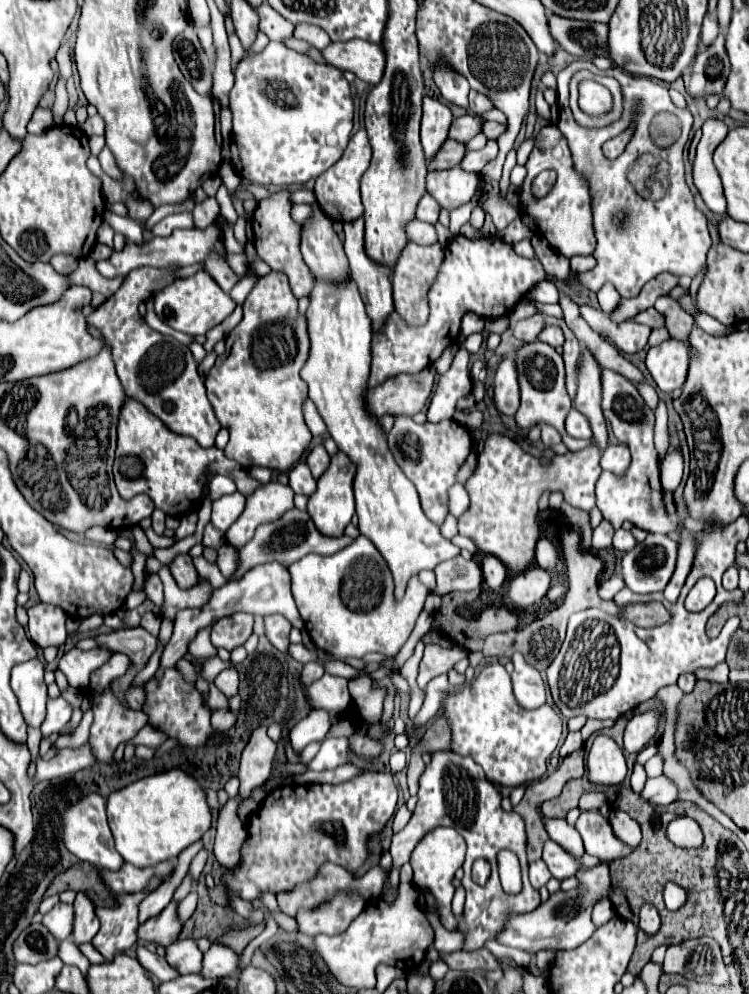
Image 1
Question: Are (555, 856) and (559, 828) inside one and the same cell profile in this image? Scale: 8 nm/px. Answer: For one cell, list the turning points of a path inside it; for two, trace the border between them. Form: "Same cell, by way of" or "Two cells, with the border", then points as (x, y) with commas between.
Two cells, with the border (550, 838), (552, 838), (553, 841), (556, 841), (561, 847), (563, 847), (565, 851), (568, 851), (577, 861), (581, 861)

